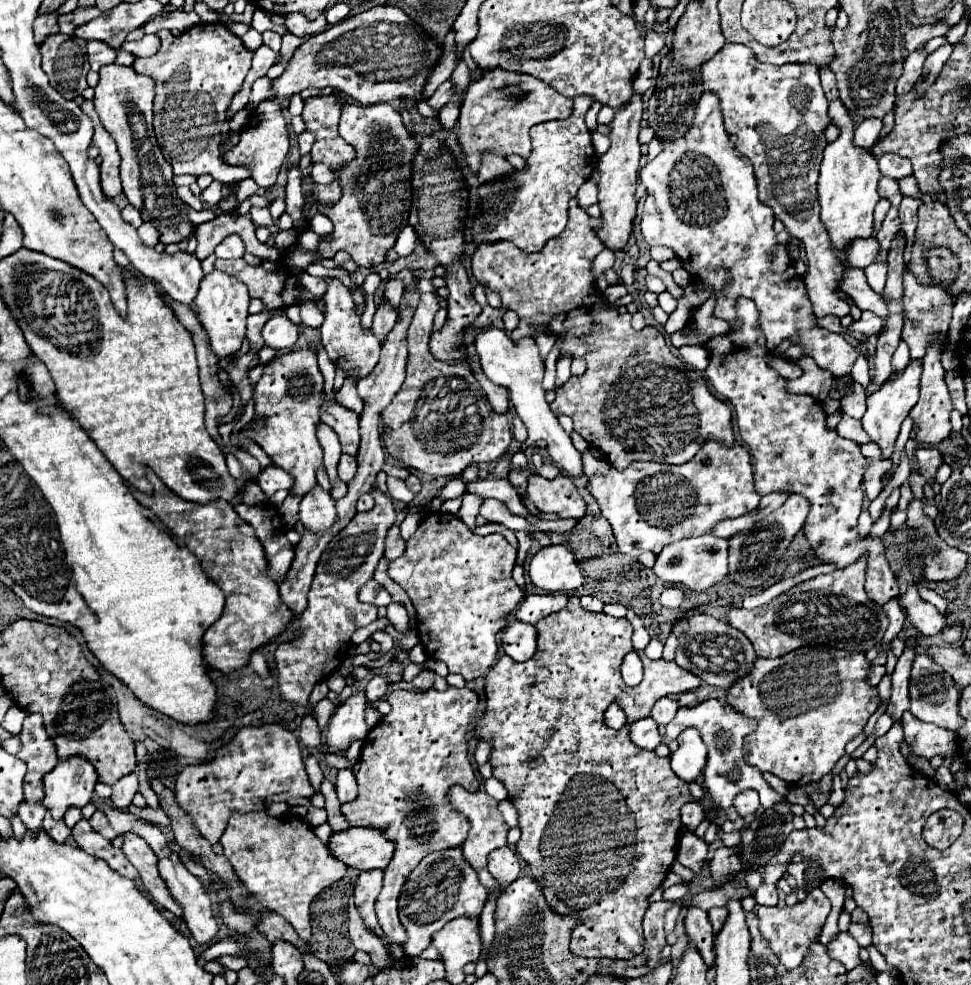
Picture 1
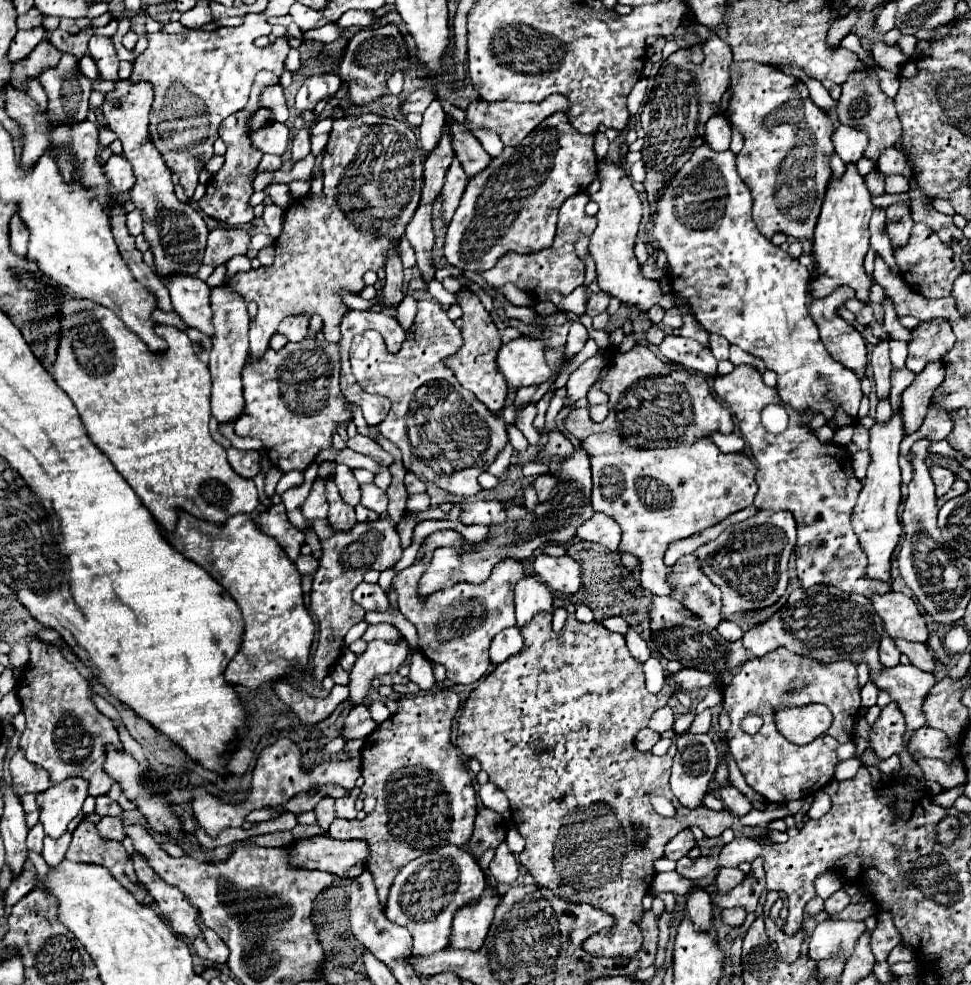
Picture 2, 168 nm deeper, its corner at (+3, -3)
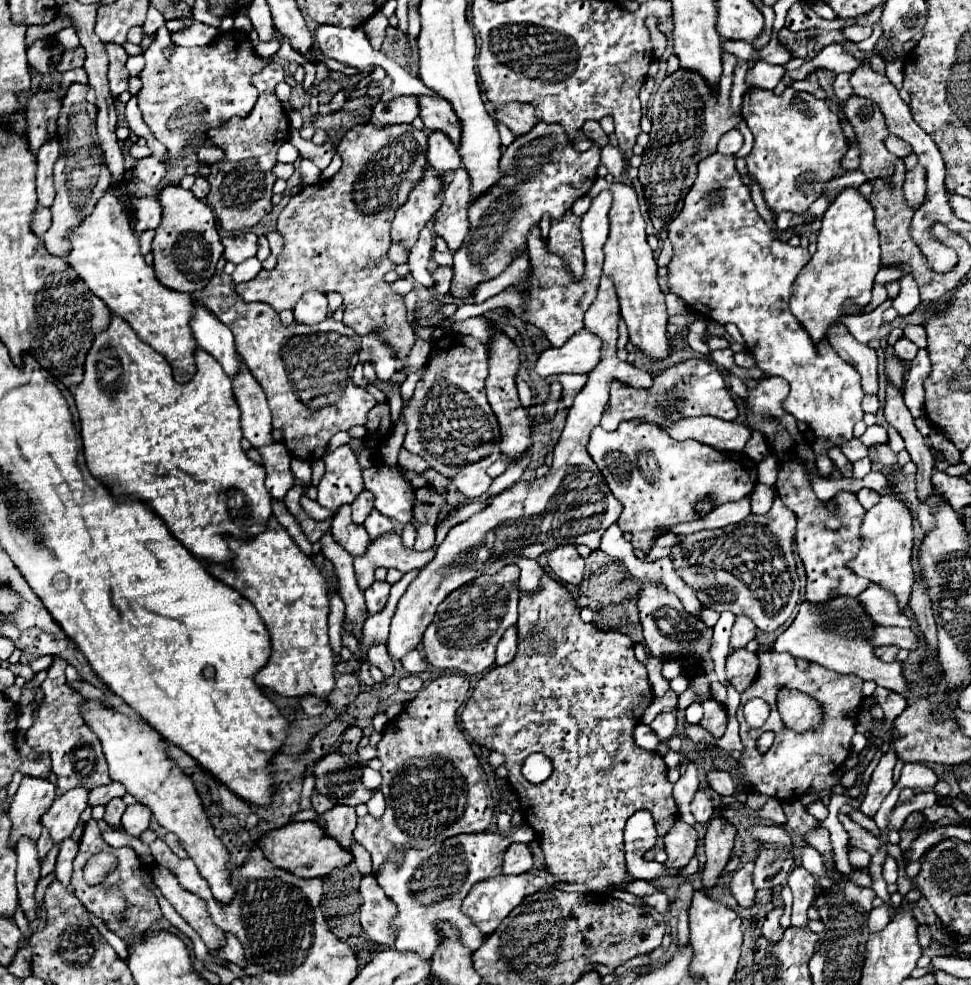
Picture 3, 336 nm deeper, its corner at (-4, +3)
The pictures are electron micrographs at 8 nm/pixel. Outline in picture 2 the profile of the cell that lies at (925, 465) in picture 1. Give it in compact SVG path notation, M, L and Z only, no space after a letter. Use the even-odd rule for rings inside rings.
M931 465L929 473L931 473L931 479L933 479L933 483L935 483L937 497L945 495L945 493L951 489L953 481L955 481L953 471L951 471L951 469L947 469L947 467L941 467L941 465Z

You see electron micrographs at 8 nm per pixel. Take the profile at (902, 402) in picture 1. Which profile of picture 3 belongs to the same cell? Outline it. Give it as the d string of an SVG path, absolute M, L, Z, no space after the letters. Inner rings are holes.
M894 495L880 497L880 503L874 505L870 511L866 511L866 519L862 523L862 537L864 543L858 557L852 563L852 571L880 585L882 589L894 593L898 607L904 611L914 585L914 569L912 569L914 527L910 511Z

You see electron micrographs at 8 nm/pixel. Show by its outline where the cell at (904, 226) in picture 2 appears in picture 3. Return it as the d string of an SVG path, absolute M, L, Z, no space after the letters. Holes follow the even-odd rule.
M916 165L912 171L906 173L904 183L904 195L908 205L920 205L926 195L926 169L922 165Z

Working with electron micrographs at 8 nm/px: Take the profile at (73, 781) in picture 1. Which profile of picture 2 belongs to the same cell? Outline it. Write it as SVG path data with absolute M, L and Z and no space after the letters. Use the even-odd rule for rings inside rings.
M69 777L65 781L61 781L61 783L51 785L49 789L45 789L45 791L41 791L37 795L37 805L39 805L39 813L41 813L39 821L43 823L45 833L49 837L57 839L57 837L61 837L67 831L69 821L75 819L79 815L81 807L83 807L83 801L87 797L87 789L89 789L89 781L87 779L83 779L83 777Z

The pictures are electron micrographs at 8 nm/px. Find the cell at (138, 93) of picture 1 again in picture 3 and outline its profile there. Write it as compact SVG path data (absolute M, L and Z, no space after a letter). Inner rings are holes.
M176 185L166 187L160 193L160 203L164 213L152 243L156 277L168 289L182 293L196 293L204 289L206 283L212 279L216 263L224 253L220 235L216 231L214 213L204 201L196 199L192 191L186 191Z

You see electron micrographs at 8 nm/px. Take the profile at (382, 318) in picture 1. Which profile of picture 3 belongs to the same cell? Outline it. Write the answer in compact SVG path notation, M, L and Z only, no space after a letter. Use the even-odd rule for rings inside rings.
M428 167L420 181L414 183L408 199L404 205L398 207L396 219L392 223L392 241L402 243L408 249L416 243L420 229L434 217L434 213L442 207L442 191L446 183L442 181L440 173Z

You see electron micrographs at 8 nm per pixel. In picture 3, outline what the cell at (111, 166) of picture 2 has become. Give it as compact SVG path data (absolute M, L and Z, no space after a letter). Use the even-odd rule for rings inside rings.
M144 157L134 167L134 179L156 187L166 177L168 171L170 171L170 167L164 161L160 161L156 157Z

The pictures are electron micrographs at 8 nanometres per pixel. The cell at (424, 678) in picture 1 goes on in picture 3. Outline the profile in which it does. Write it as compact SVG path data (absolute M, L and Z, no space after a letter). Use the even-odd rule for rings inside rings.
M408 675L400 679L400 689L406 693L416 693L418 689L422 689L422 679L418 675Z

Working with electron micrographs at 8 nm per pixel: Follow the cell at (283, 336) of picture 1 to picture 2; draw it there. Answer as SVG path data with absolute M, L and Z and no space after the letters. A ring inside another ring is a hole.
M287 317L281 321L277 333L287 337L287 341L303 341L309 333L309 319L307 317Z

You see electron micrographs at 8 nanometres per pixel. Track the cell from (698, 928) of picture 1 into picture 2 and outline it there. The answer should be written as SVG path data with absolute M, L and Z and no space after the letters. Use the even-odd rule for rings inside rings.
M697 889L687 897L687 905L685 911L689 915L689 919L693 921L695 929L699 929L701 933L707 933L713 925L713 905L711 905L711 897L709 893Z

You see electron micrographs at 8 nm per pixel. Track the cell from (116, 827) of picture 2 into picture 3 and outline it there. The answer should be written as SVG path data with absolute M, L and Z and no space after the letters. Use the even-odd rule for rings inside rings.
M134 803L134 805L126 807L126 813L122 817L124 831L134 835L134 837L140 837L148 829L150 817L152 817L152 813L144 805L140 805L140 803Z

